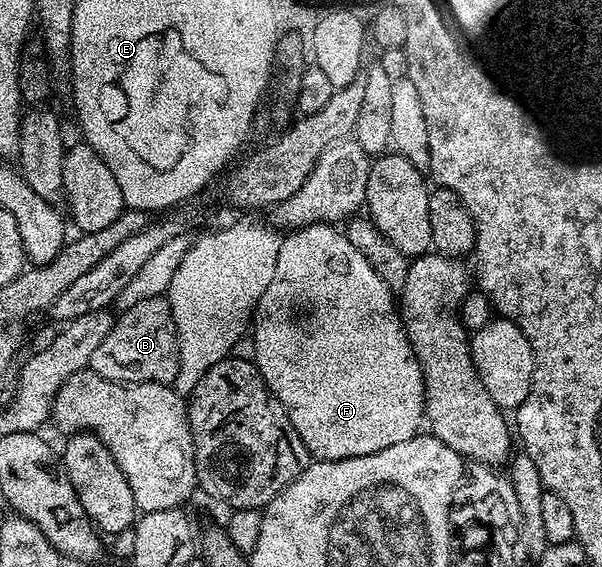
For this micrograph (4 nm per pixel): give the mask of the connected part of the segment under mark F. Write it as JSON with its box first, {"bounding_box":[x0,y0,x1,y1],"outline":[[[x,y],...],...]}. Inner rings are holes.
{"bounding_box":[253,224,421,461],"outline":[[[311,224],[307,228],[297,228],[288,231],[286,235],[282,237],[282,244],[277,254],[276,269],[273,272],[273,278],[269,286],[266,287],[265,292],[261,294],[259,304],[254,308],[253,315],[253,332],[255,328],[255,356],[253,355],[253,363],[259,367],[259,372],[263,375],[263,381],[266,382],[268,388],[271,389],[271,395],[277,397],[279,401],[283,403],[283,408],[287,412],[289,422],[293,426],[295,435],[301,438],[301,442],[305,442],[308,452],[311,453],[312,457],[316,461],[321,460],[348,460],[349,458],[357,458],[358,456],[368,456],[374,452],[380,452],[385,450],[389,446],[397,446],[397,442],[405,442],[409,438],[413,438],[421,428],[421,416],[420,416],[420,401],[417,399],[417,377],[420,375],[419,363],[415,361],[415,355],[411,349],[411,344],[407,341],[407,331],[403,329],[403,321],[397,315],[397,304],[393,299],[393,293],[390,288],[385,286],[385,282],[381,282],[381,278],[373,270],[373,266],[369,266],[369,262],[362,256],[359,251],[348,242],[346,235],[342,231],[338,232],[338,227],[330,224]]]}

